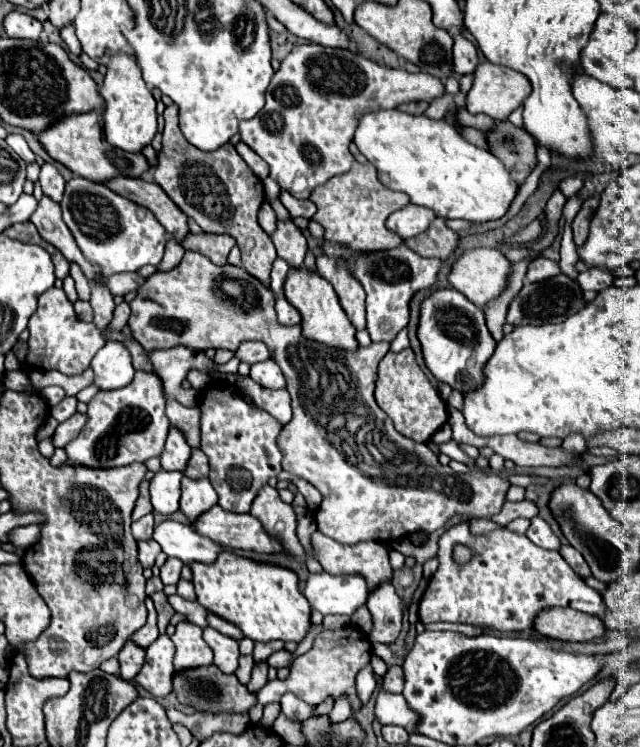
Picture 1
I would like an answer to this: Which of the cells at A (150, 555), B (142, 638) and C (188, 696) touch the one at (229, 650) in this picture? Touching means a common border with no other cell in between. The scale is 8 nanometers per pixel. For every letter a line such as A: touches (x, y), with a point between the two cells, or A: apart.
A: apart
B: apart
C: touches (221, 670)

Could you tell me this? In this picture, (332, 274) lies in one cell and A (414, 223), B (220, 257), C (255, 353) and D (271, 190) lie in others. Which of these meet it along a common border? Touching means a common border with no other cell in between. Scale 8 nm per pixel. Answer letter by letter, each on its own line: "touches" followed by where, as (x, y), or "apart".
A: apart
B: apart
C: apart
D: apart

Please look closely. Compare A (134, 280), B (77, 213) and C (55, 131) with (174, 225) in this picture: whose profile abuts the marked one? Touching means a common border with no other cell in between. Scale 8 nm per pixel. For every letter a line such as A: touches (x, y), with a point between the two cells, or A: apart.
A: apart
B: touches (139, 205)
C: touches (119, 176)

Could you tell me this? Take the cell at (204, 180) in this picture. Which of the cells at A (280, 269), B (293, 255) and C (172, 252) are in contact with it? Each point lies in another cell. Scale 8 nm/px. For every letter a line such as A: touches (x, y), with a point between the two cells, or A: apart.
A: touches (270, 271)
B: touches (273, 245)
C: apart

